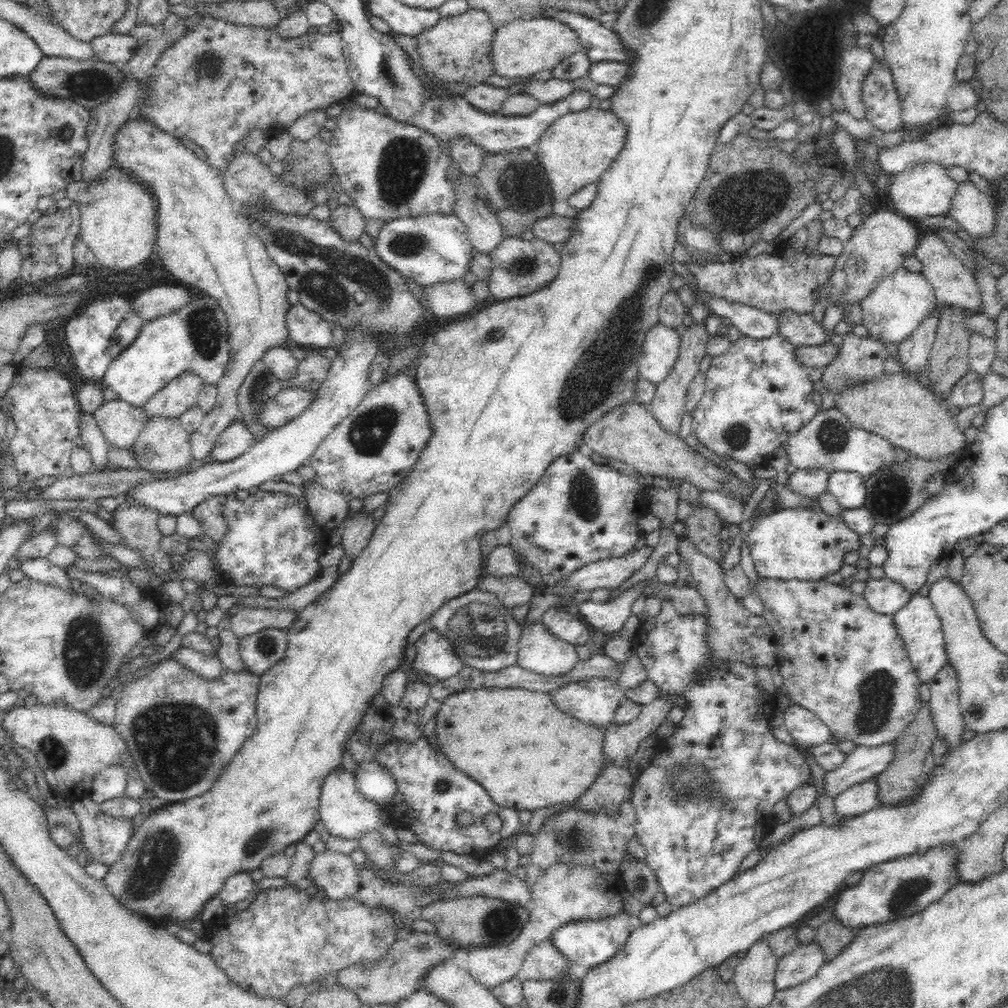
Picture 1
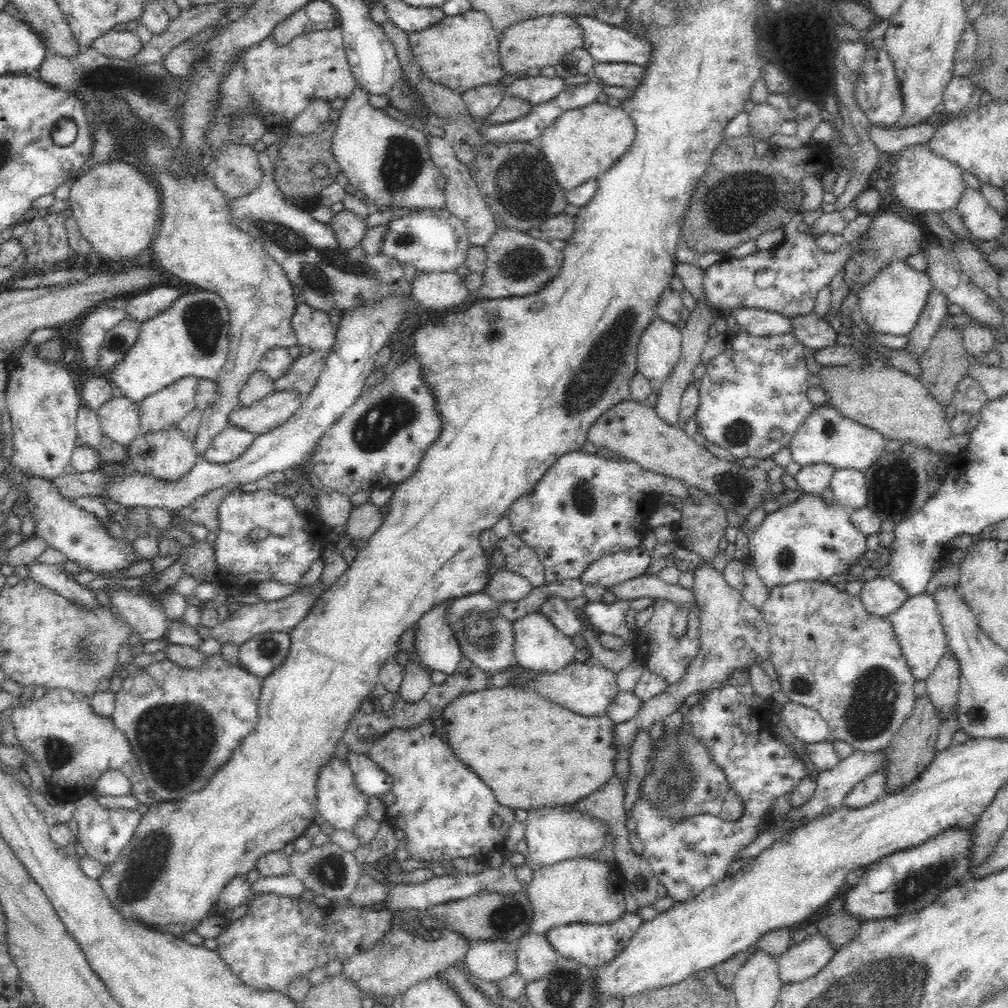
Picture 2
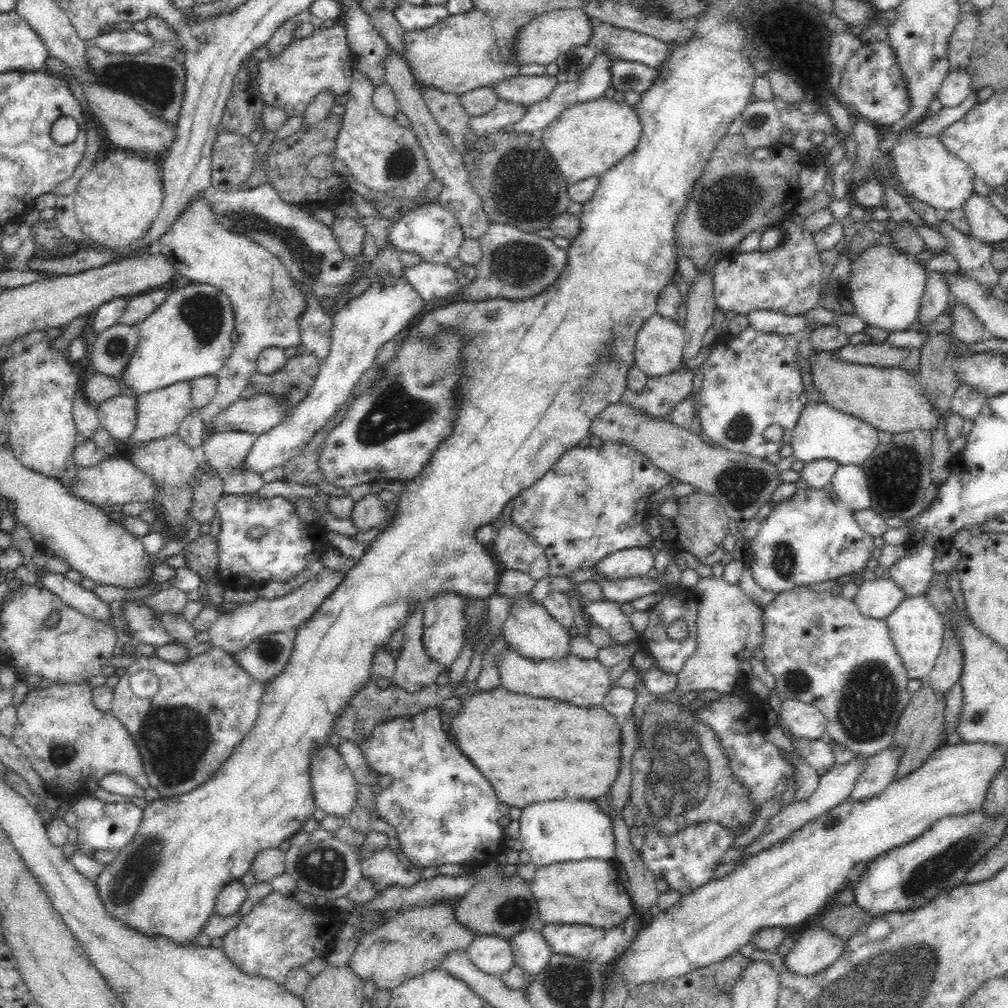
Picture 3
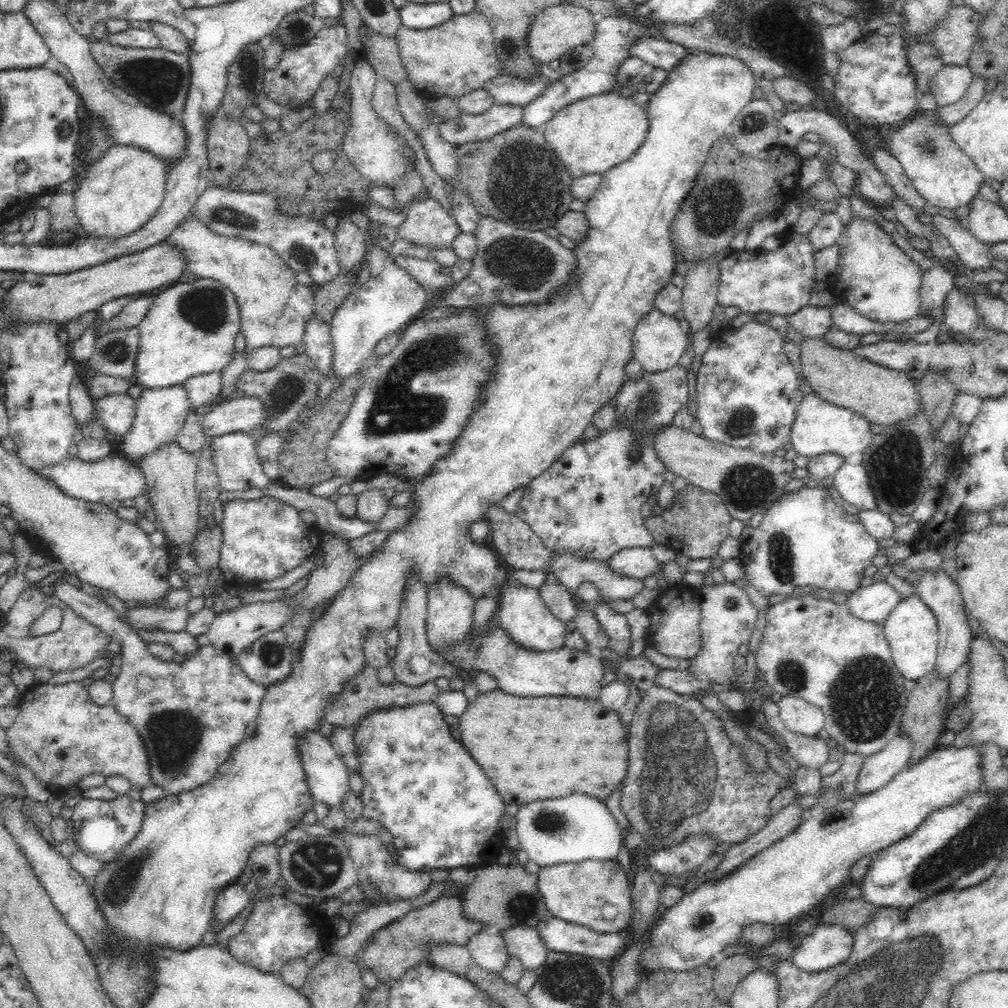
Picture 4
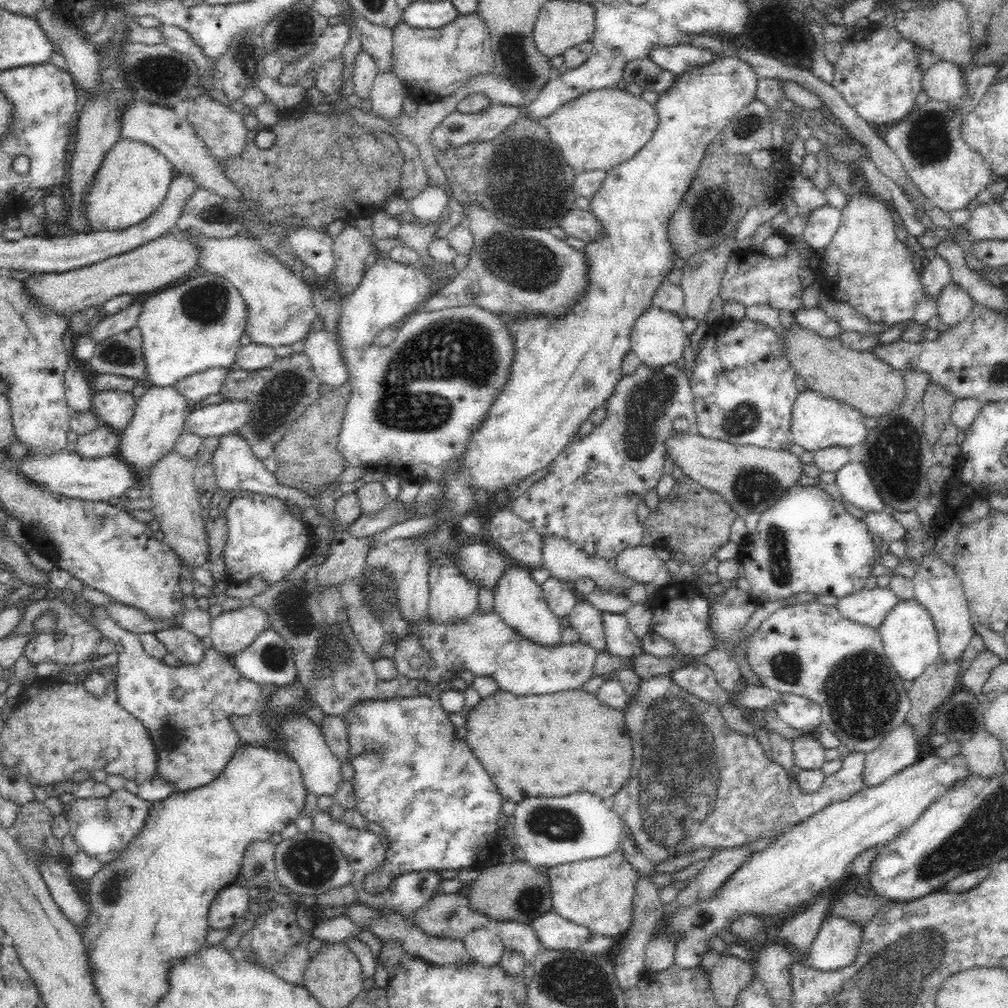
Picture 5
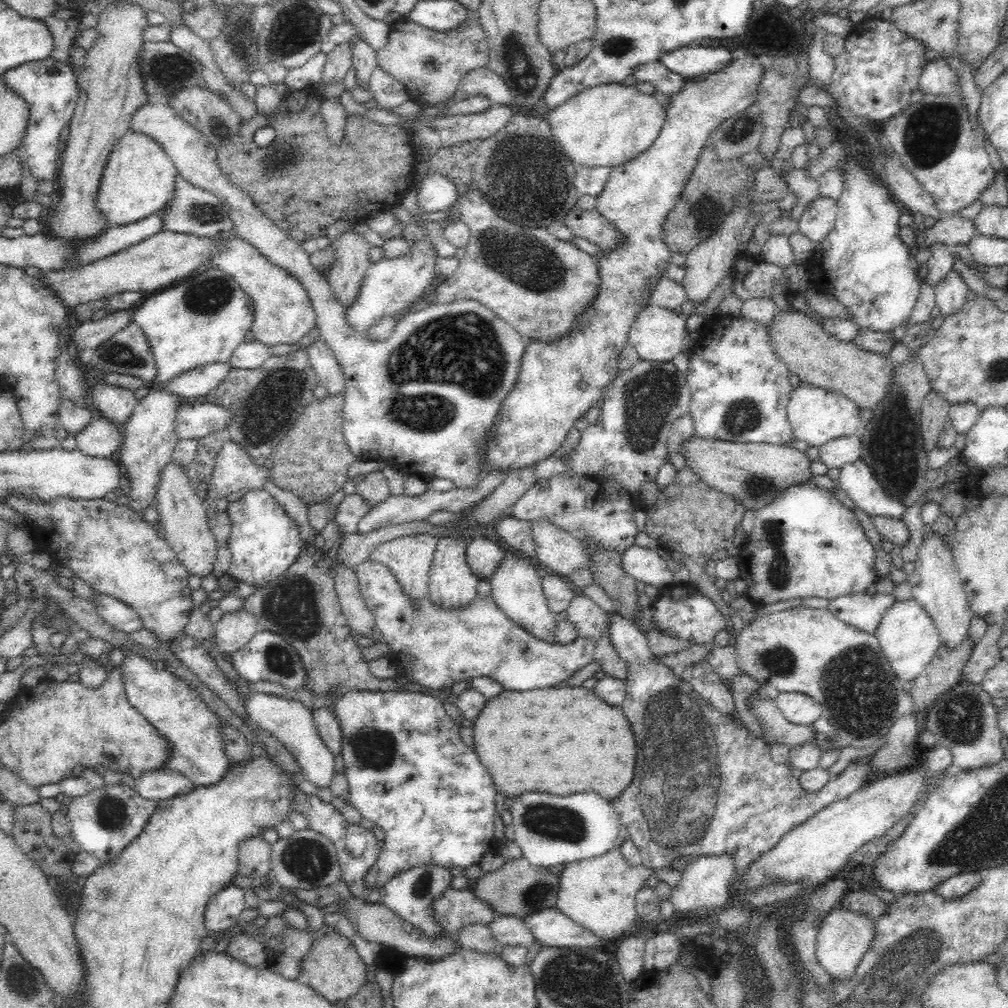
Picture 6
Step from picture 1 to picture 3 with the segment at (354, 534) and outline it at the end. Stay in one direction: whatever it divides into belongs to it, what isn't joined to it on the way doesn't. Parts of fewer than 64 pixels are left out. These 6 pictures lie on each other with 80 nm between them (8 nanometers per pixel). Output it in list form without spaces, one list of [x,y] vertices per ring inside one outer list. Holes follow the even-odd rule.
[[[375,493],[355,502],[350,519],[358,532],[366,532],[386,522],[389,514],[390,512],[386,511],[386,503],[380,501]]]

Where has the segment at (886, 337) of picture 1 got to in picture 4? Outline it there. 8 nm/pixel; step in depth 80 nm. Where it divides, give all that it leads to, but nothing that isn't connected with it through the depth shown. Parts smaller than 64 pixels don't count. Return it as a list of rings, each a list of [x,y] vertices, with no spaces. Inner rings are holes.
[[[852,218],[837,240],[840,255],[836,272],[826,282],[834,296],[862,316],[882,324],[898,324],[919,315],[923,272],[886,233],[872,221]]]

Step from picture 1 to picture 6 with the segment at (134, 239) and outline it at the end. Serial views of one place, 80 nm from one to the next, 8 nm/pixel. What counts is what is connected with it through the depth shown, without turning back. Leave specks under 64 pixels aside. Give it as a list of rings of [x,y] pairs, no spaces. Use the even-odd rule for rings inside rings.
[[[127,131],[112,148],[112,152],[108,156],[108,162],[104,166],[100,186],[98,186],[98,194],[96,194],[97,210],[106,218],[107,226],[110,227],[144,220],[165,208],[166,202],[174,191],[176,176],[175,164],[154,139],[150,139],[148,135]]]

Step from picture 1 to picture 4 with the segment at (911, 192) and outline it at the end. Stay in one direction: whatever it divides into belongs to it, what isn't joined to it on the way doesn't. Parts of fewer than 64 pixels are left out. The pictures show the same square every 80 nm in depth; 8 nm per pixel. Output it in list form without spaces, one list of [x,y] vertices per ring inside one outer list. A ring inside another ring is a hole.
[[[935,111],[914,112],[898,131],[891,134],[886,146],[900,161],[914,189],[930,206],[954,211],[968,206],[972,198],[978,195],[980,183],[985,180],[974,161],[952,141],[948,133],[949,126],[934,123],[934,114]]]

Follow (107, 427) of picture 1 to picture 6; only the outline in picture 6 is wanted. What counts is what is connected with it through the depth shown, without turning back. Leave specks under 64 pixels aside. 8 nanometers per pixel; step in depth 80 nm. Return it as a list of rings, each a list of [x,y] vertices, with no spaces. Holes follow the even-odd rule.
[[[99,382],[91,386],[90,391],[92,392],[89,401],[91,409],[106,418],[108,422],[120,427],[124,426],[132,416],[139,401],[134,397],[133,391],[110,383]]]

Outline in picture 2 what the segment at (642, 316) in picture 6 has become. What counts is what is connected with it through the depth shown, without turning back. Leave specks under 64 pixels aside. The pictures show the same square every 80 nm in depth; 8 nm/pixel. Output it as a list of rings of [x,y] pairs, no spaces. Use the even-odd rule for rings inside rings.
[[[656,317],[642,333],[637,348],[637,371],[651,381],[664,381],[674,370],[678,362],[682,348],[681,332],[675,324],[664,322]]]

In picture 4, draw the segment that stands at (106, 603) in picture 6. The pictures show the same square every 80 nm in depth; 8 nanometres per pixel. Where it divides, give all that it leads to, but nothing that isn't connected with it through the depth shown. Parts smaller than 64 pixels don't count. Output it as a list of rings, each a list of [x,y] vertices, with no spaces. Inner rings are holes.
[[[134,607],[128,609],[129,626],[133,628],[156,628],[174,634],[184,634],[187,630],[188,613],[186,607],[164,609],[162,607]]]

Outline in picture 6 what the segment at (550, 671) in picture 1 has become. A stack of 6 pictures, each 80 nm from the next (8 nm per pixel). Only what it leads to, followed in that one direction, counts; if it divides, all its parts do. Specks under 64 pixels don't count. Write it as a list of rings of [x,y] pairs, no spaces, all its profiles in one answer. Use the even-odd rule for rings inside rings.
[[[513,552],[505,554],[504,560],[500,563],[492,576],[489,578],[491,584],[491,597],[496,603],[496,607],[512,621],[528,631],[530,635],[549,643],[555,642],[553,630],[557,623],[549,606],[543,588],[541,578],[538,577],[536,570],[538,565],[529,558],[524,558]]]

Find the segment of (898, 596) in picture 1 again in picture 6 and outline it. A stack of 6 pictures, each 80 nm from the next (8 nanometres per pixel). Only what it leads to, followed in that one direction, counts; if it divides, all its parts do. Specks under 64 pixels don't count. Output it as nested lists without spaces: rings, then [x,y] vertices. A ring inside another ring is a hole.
[[[858,592],[830,600],[827,609],[842,622],[875,633],[882,615],[896,602],[892,593]]]

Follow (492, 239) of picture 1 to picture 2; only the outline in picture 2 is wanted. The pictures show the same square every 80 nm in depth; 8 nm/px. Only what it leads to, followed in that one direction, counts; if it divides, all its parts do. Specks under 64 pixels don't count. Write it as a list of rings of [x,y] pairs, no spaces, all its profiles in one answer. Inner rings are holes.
[[[428,135],[427,141],[433,163],[440,169],[441,174],[448,178],[444,188],[446,209],[463,222],[469,236],[469,242],[474,246],[484,248],[490,242],[492,235],[498,230],[494,214],[490,213],[484,197],[480,194],[479,188],[471,177],[469,168],[458,160],[448,140],[444,136]]]

